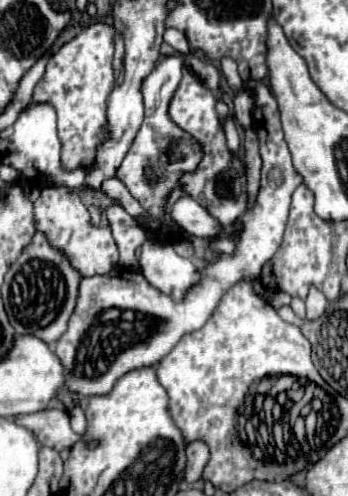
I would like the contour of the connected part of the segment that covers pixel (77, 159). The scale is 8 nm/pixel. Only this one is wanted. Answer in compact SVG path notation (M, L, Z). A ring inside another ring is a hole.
M96 22L84 28L78 36L66 42L46 64L42 80L36 84L30 102L46 102L56 108L58 136L62 142L62 166L74 170L74 166L94 166L94 154L106 140L106 100L116 86L114 68L110 64L114 56L114 28Z

